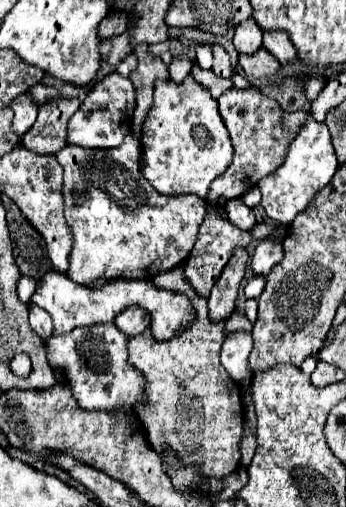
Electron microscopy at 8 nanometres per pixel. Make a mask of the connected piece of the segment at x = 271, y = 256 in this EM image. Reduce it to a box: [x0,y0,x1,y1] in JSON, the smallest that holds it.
[252,240,284,276]

